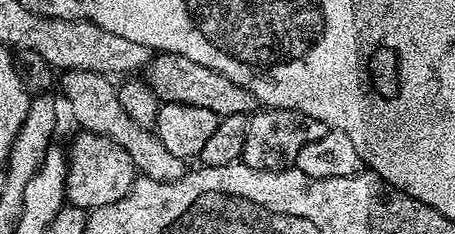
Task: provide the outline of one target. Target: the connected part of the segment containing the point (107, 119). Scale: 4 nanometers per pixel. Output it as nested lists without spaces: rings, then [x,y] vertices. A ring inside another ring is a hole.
[[[65,70],[59,75],[58,86],[59,82],[69,104],[72,105],[72,114],[80,125],[79,129],[106,136],[114,140],[114,144],[126,148],[126,152],[130,152],[130,160],[143,177],[159,182],[173,182],[185,174],[185,159],[172,155],[149,127],[139,126],[134,120],[130,120],[130,116],[126,116],[111,77],[90,70]]]

